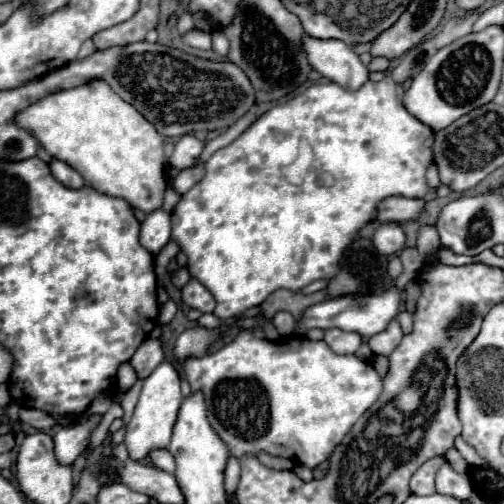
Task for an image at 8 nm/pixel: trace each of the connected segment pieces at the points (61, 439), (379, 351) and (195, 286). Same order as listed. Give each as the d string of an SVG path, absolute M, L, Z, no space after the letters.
M90 415L88 421L84 423L76 423L72 427L60 427L56 431L54 437L54 445L56 445L56 459L62 465L72 465L74 459L86 449L86 445L90 443L90 435L92 431L98 427L102 415Z
M394 319L394 321L388 323L388 327L382 333L378 333L378 335L374 335L374 337L368 339L368 347L372 349L374 355L388 357L390 351L394 351L394 347L398 347L398 343L402 341L402 335L404 333L402 333L398 321Z
M190 279L184 287L182 287L182 301L192 307L198 309L202 313L212 313L216 307L214 295L198 281L198 279Z

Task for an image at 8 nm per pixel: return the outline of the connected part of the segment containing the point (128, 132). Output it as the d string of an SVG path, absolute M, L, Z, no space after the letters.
M94 79L82 87L56 91L16 113L18 127L32 133L54 157L70 163L100 193L122 197L134 209L152 213L162 207L166 181L164 137L136 107L120 99L106 81Z

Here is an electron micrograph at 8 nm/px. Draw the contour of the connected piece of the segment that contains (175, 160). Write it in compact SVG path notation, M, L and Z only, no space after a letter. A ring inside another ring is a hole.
M184 135L178 139L176 147L174 147L174 153L170 157L170 165L176 167L176 169L188 169L188 167L194 167L196 159L200 157L202 153L202 147L204 147L204 141L196 139L194 135Z

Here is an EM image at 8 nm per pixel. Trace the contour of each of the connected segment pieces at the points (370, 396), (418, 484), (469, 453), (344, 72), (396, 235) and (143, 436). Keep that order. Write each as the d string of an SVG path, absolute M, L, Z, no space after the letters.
M240 331L232 343L214 353L188 359L184 363L184 377L188 379L192 391L200 389L204 393L208 421L234 457L266 451L270 455L302 463L310 469L330 457L350 427L382 393L380 375L368 361L362 361L356 355L338 355L330 351L324 341L288 339L272 343L252 337L252 333L246 331Z
M436 455L434 459L428 459L410 479L410 491L414 495L432 495L434 489L434 477L436 471L442 467L442 463L446 463L444 455Z
M461 436L455 440L455 448L466 459L469 465L480 467L484 465L484 460L477 454L474 448L470 447Z
M310 35L302 37L302 49L310 59L310 67L322 77L348 87L358 89L368 81L368 69L362 65L358 55L350 45L338 39L314 39Z
M382 223L376 229L372 241L374 241L374 247L378 249L378 253L394 255L404 249L404 231L398 223Z
M164 361L160 363L150 377L144 379L144 387L142 393L138 397L134 415L130 419L130 423L126 425L126 433L124 433L124 445L128 449L130 459L134 461L142 461L146 459L152 451L156 449L166 449L170 443L170 435L172 435L172 427L176 423L178 417L178 409L182 403L182 393L180 393L180 375L174 367L174 363Z

